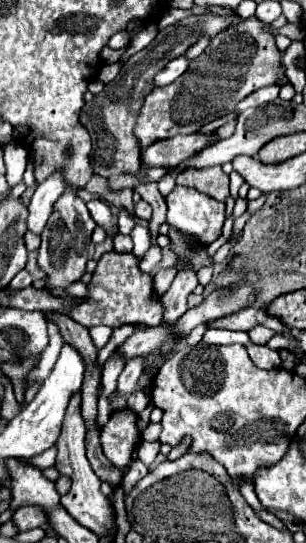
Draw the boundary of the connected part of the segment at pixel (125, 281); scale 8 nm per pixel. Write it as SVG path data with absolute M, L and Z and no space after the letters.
M110 251L102 255L92 275L92 281L88 283L88 289L90 297L72 309L72 319L88 329L94 325L120 327L132 323L146 323L154 327L162 321L162 301L154 299L152 295L152 277L138 269L138 261L132 253L122 255Z

